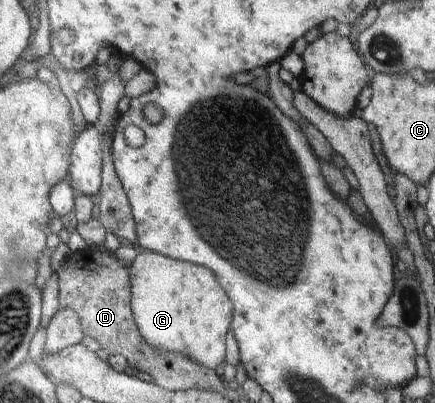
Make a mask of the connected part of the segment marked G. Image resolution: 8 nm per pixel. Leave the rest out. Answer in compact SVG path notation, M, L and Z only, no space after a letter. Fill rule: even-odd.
M144 250L130 268L131 307L146 341L159 351L176 351L216 369L224 359L224 335L232 325L233 305L217 277L200 265Z

